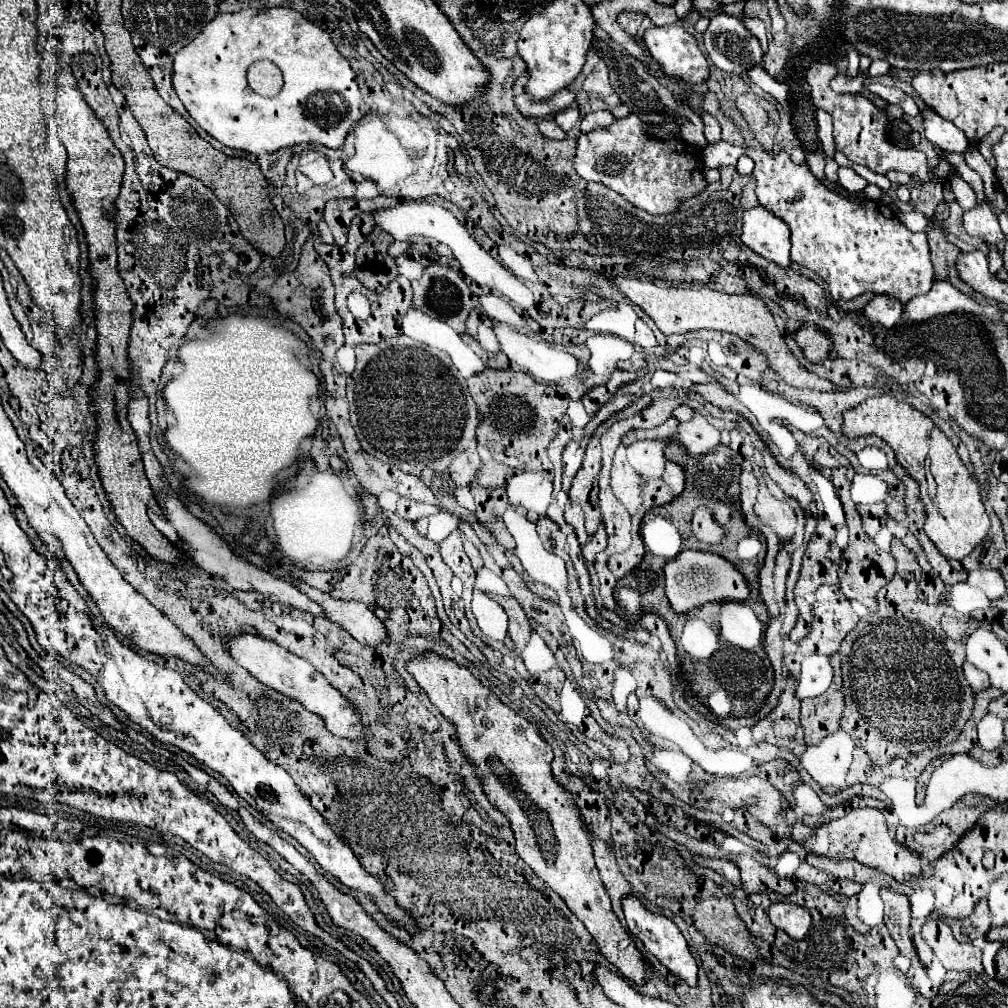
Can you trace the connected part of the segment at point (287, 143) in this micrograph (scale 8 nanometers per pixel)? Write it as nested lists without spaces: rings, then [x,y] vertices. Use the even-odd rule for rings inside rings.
[[[270,7],[270,9],[260,9],[260,11],[244,9],[244,11],[238,11],[238,13],[220,13],[220,15],[216,15],[214,21],[210,21],[192,43],[188,43],[184,49],[180,49],[180,53],[176,53],[176,57],[174,57],[174,71],[172,71],[172,85],[174,85],[176,95],[184,103],[186,111],[190,113],[190,117],[208,135],[212,135],[216,141],[220,141],[222,145],[226,145],[230,149],[246,151],[246,153],[274,153],[274,151],[278,151],[282,147],[292,147],[292,145],[298,145],[298,143],[320,143],[320,145],[326,145],[330,149],[338,149],[338,147],[342,147],[352,123],[360,121],[368,113],[368,105],[364,103],[364,99],[360,95],[360,89],[358,89],[358,83],[356,83],[356,75],[350,69],[350,61],[338,53],[338,49],[334,47],[330,35],[324,29],[320,29],[318,25],[310,23],[302,13],[298,13],[294,9],[286,9],[286,7]],[[258,59],[270,59],[284,73],[284,87],[282,87],[282,91],[276,97],[268,99],[268,97],[256,95],[246,83],[246,69],[252,65],[252,61],[258,61]]]

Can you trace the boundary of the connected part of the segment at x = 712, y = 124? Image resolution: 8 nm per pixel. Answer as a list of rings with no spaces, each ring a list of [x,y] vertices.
[[[702,113],[702,117],[704,117],[704,123],[706,123],[704,135],[706,135],[708,143],[720,141],[720,125],[718,125],[718,121],[712,115],[708,115],[708,113]]]

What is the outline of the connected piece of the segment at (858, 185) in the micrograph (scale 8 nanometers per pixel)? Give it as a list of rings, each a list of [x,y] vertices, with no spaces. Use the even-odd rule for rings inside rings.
[[[840,167],[840,169],[838,169],[838,181],[840,181],[840,185],[842,185],[846,191],[850,191],[850,193],[860,193],[860,191],[868,185],[868,181],[866,181],[864,177],[860,177],[858,173],[854,173],[854,171],[848,169],[848,167]]]

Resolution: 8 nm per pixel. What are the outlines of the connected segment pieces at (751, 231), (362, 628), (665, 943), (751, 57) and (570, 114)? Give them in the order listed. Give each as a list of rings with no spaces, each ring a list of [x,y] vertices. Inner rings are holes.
[[[762,205],[742,215],[742,243],[780,267],[790,267],[790,229]]]
[[[300,583],[300,591],[304,595],[308,595],[312,601],[316,601],[318,605],[322,605],[326,611],[326,617],[330,621],[340,623],[362,645],[376,647],[388,639],[386,625],[364,603],[332,599],[328,593],[322,593],[314,587],[308,587],[306,583]]]
[[[626,897],[622,901],[622,909],[624,909],[626,925],[628,925],[630,933],[636,935],[644,943],[648,953],[652,953],[670,973],[684,979],[690,987],[696,987],[696,983],[698,983],[698,965],[696,965],[696,959],[692,957],[692,953],[688,949],[688,943],[686,943],[684,935],[680,933],[680,929],[668,917],[650,913],[636,897]]]
[[[716,13],[704,33],[708,59],[722,71],[744,73],[762,63],[760,43],[736,17]]]
[[[568,107],[566,111],[558,111],[558,113],[554,115],[556,125],[558,125],[560,129],[564,129],[564,131],[570,131],[570,129],[578,123],[578,119],[580,119],[580,113],[578,113],[578,109],[574,109],[574,107]]]

